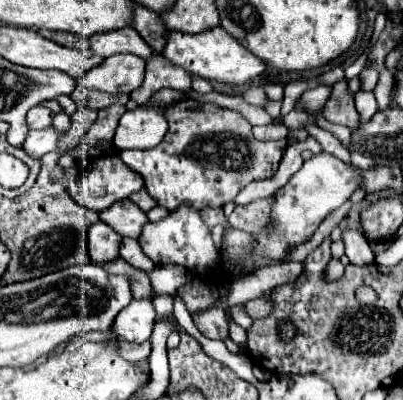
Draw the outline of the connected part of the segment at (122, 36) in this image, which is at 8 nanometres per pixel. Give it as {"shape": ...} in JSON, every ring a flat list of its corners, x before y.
{"shape":[[133,28,113,30,111,34,95,34,95,38,91,38,89,42,91,50,95,50,95,54,103,58,115,54,135,54,143,60,149,60,151,56,155,56,155,50]]}

